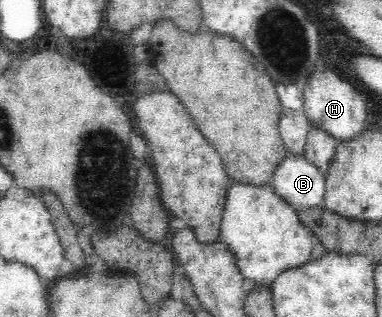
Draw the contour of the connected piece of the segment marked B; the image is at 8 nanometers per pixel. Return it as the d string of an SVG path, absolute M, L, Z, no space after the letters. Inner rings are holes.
M286 149L285 156L275 165L272 176L272 186L295 210L301 207L312 207L324 204L326 189L326 174L315 163L311 162L304 153L294 153Z

